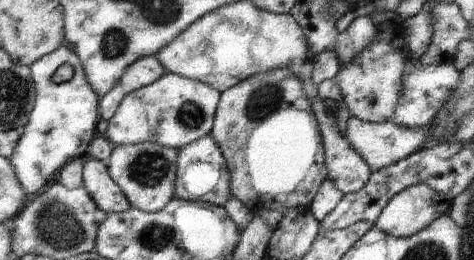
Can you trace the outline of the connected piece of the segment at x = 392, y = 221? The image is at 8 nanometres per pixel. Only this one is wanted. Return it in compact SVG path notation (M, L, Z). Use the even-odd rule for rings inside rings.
M416 184L398 192L386 204L378 219L373 223L380 231L397 238L409 238L426 229L435 219L449 210L451 199L435 192L430 186Z

